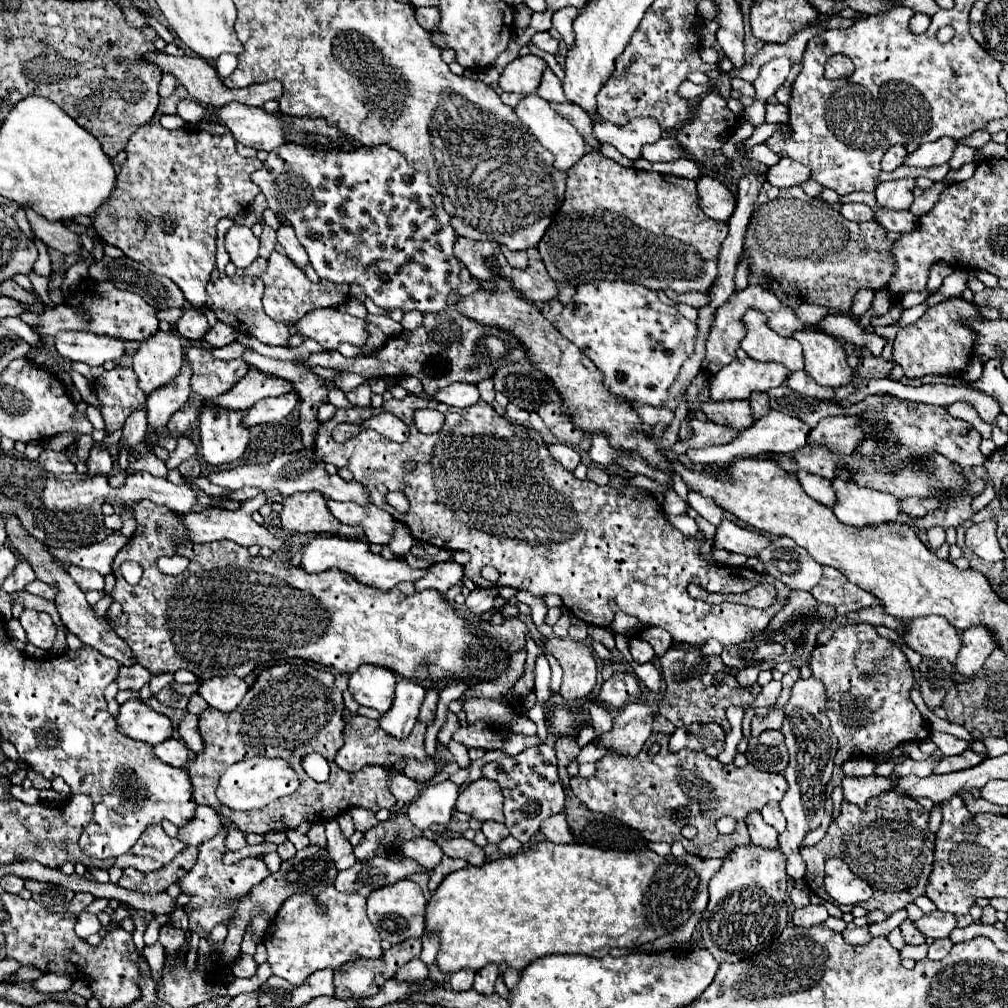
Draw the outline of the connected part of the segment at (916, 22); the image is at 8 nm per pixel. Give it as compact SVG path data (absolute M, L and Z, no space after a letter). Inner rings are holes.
M915 14L915 16L911 18L911 30L913 30L915 34L925 32L925 30L929 28L929 24L931 24L931 18L925 18L925 14Z

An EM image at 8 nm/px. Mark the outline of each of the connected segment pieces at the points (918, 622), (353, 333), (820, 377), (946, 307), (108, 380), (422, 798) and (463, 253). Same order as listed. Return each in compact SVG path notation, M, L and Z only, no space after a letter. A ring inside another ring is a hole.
M941 616L915 618L907 622L901 638L911 650L919 652L921 656L945 658L949 662L955 662L955 656L961 648L959 632Z
M311 310L293 326L299 336L319 342L325 350L337 350L341 342L363 346L367 340L365 320L339 310Z
M815 328L799 330L793 336L803 346L803 362L805 372L819 384L829 388L847 386L853 378L851 368L847 366L845 352L841 344Z
M951 298L939 302L937 306L925 312L923 320L917 320L911 326L905 326L893 340L893 360L905 370L907 378L921 378L925 374L943 374L943 376L959 376L969 356L973 354L973 340L975 332L963 324L963 318L979 318L979 312L973 304ZM917 350L921 356L917 356ZM911 352L915 352L915 362L911 362ZM919 358L919 360L917 360Z
M115 366L109 372L103 372L97 380L95 380L95 392L101 400L101 414L105 418L105 422L109 422L107 426L107 434L119 430L123 426L123 422L127 420L127 416L139 408L145 402L145 392L139 388L137 380L135 380L135 372L133 368L123 368L123 366Z
M449 780L431 784L417 796L413 804L407 806L407 816L421 830L429 828L431 824L445 826L451 818L457 796L459 796L459 788Z
M459 238L455 242L455 256L465 264L465 268L481 282L495 278L495 274L509 276L509 264L497 242L477 242L469 238Z

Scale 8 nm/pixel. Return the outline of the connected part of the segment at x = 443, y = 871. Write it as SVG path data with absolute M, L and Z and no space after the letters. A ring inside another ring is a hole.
M445 856L433 870L431 870L431 878L429 878L429 890L435 892L437 886L441 884L441 880L445 876L449 876L451 872L463 869L468 866L468 863L463 859L449 858Z

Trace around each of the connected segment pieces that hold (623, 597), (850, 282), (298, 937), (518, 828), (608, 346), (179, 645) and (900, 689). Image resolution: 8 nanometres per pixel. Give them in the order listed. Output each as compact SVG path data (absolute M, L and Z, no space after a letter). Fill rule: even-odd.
M409 394L409 396L403 398L403 400L389 400L389 402L383 402L381 408L349 408L349 410L337 410L335 416L333 416L329 422L323 422L323 424L319 426L319 430L317 430L317 438L315 438L315 454L319 456L319 460L329 462L329 464L335 464L337 468L341 468L341 466L349 468L349 470L353 472L353 478L355 478L359 484L363 484L363 488L367 488L367 492L371 492L371 502L373 502L375 506L383 508L385 512L389 512L397 522L405 524L405 526L409 528L411 536L413 536L417 542L433 544L433 546L437 546L437 548L445 548L445 550L465 550L465 552L469 552L469 554L471 554L471 560L469 560L467 566L465 566L465 576L471 578L471 580L475 582L475 586L481 586L481 588L513 586L513 588L517 588L517 590L527 590L527 592L531 592L531 594L535 594L535 596L557 594L557 596L563 600L563 604L569 608L569 612L571 612L573 616L577 616L579 620L583 620L583 622L587 622L587 624L593 624L593 626L611 626L615 612L609 608L609 600L615 600L615 604L617 604L625 614L635 616L635 618L639 618L641 622L647 622L647 624L651 624L651 626L665 628L665 630L673 636L673 642L685 642L685 644L693 644L693 646L703 646L709 638L715 638L715 640L719 640L723 646L729 646L729 644L741 644L741 642L751 640L755 634L759 634L761 630L767 628L769 620L779 612L779 606L783 608L783 604L787 602L787 594L791 592L789 587L781 582L773 584L775 590L777 590L777 602L773 604L773 610L757 610L757 608L749 608L749 606L739 606L739 612L737 612L737 606L735 606L735 604L733 604L733 606L725 604L725 608L719 608L719 606L711 606L711 604L707 604L707 602L703 602L703 600L695 600L695 598L691 598L691 596L687 594L687 586L689 586L691 582L695 582L697 586L705 588L707 592L721 592L721 594L723 594L723 592L747 592L747 590L751 590L751 588L755 588L755 586L767 582L769 578L765 578L763 574L757 574L757 572L753 572L753 570L749 570L749 568L743 568L743 566L741 566L741 568L731 568L731 566L707 566L703 560L699 560L699 546L705 542L703 534L699 532L697 538L693 540L693 538L683 536L677 528L673 528L673 526L667 522L667 518L665 518L663 506L659 504L659 500L657 500L651 492L647 492L647 490L643 490L643 488L629 486L629 480L627 480L625 476L619 476L619 474L613 474L613 476L611 476L613 480L611 480L607 486L597 486L595 482L591 482L591 480L587 480L587 478L585 478L585 480L577 480L571 472L567 472L559 462L555 462L555 460L551 458L551 454L549 454L549 450L547 450L547 446L545 446L545 442L543 442L543 438L541 438L541 434L539 434L537 430L529 430L529 428L525 428L525 426L521 426L521 424L509 422L507 418L499 416L499 414L493 410L493 406L487 404L485 400L479 400L477 404L469 406L469 408L453 408L453 406L443 404L443 402L437 402L435 398L427 398L427 396L411 396L411 394ZM417 408L435 408L435 410L439 410L439 412L443 412L443 414L445 414L445 424L443 424L443 428L441 428L437 434L421 434L421 432L415 428L415 424L413 424L413 412L415 412ZM381 412L391 412L393 416L397 416L401 422L405 422L405 424L409 426L409 438L407 438L403 444L391 442L391 440L387 440L385 436L381 436L379 432L369 430L369 428L363 430L363 432L361 432L359 436L355 436L353 440L347 440L347 442L343 442L343 444L337 444L337 442L331 438L331 432L333 432L333 428L335 428L337 424L341 424L341 422L359 422L359 420L367 420L367 418L371 418L371 416L375 416L375 414L381 414ZM407 460L415 460L415 462L417 462L417 468L415 468L415 470L407 470L407 468L405 468L405 462L407 462ZM391 490L403 490L403 492L405 492L405 496L407 496L409 502L411 502L411 508L409 508L407 514L397 514L395 508L391 508L391 506L385 502L385 494L391 492ZM485 564L491 564L491 566L495 566L495 568L499 570L499 576L501 576L501 578L499 578L495 584L489 582L489 580L485 580L485 578L481 578L481 568L483 568Z
M763 184L759 198L755 200L755 210L751 214L751 222L745 232L741 262L749 262L749 268L757 276L767 276L775 280L789 296L799 298L807 304L819 304L833 310L847 312L851 310L853 296L863 288L883 288L887 280L895 274L895 260L891 260L893 242L887 240L887 230L879 222L851 222L831 208L821 198L811 198L803 192L803 188L777 188L773 184Z
M329 886L317 898L309 894L295 894L287 898L277 916L271 920L263 942L269 952L267 960L273 968L273 974L295 986L303 984L307 976L311 976L315 970L327 968L329 964L345 964L355 958L383 956L379 932L367 918L365 898L359 894L339 892L333 886ZM317 902L325 906L323 914L317 910Z
M547 744L531 746L517 756L507 756L501 760L487 762L483 766L483 776L495 780L501 786L505 798L505 826L511 836L515 836L521 844L527 844L533 834L539 832L539 824L563 810L563 792L557 774L557 757L554 748Z
M597 280L581 284L575 296L563 306L563 312L557 316L557 330L605 374L605 386L611 388L613 394L651 406L657 406L667 398L669 386L675 382L681 364L693 354L697 340L695 322L683 318L675 306L663 304L655 290L643 288L639 284L629 284L625 280Z
M149 500L133 504L133 512L137 532L113 560L117 584L111 598L123 606L121 618L115 620L115 632L131 646L137 662L151 674L177 672L185 668L199 680L227 674L245 678L261 664L285 658L305 658L321 666L335 668L341 674L351 674L363 664L373 664L389 668L401 678L443 682L463 678L471 668L485 670L495 662L489 648L481 644L481 638L477 634L469 634L467 622L435 590L415 592L413 596L403 596L397 588L393 588L393 592L381 592L359 584L349 574L335 568L319 574L303 572L303 568L291 566L291 552L273 552L269 558L251 556L247 548L231 540L209 544L187 542L175 546L173 538L185 536L185 526L175 512ZM173 554L189 558L189 566L179 576L165 576L157 568L157 558ZM125 560L135 560L145 570L137 586L127 584L121 576L119 566Z
M847 624L847 628L839 628L841 632L835 634L823 648L815 648L813 656L813 678L821 680L827 690L827 716L831 720L831 730L839 740L839 750L835 756L835 764L843 764L857 754L873 754L873 752L887 752L903 742L923 742L929 738L931 730L923 720L921 712L909 698L909 690L913 688L911 666L905 654L889 640L881 638L873 626L869 624Z

